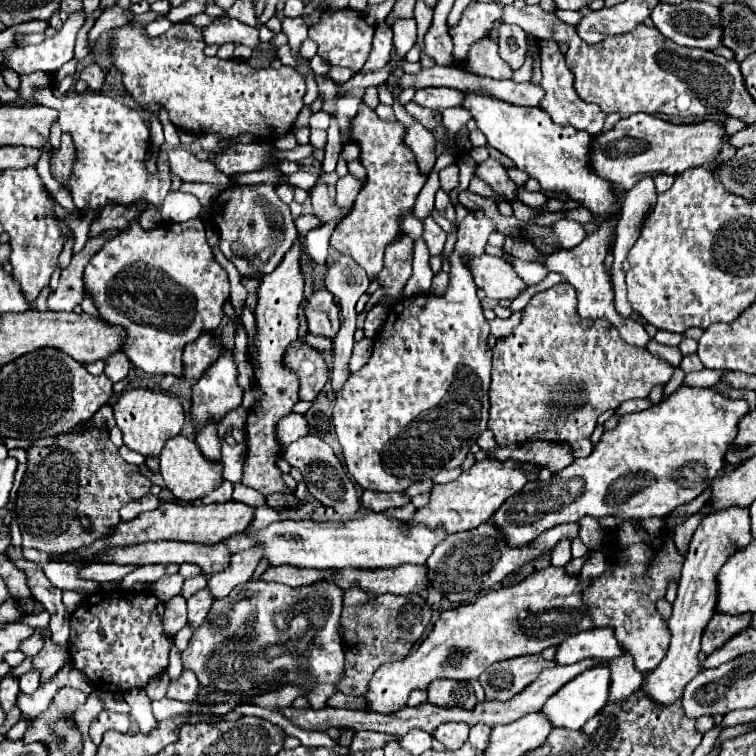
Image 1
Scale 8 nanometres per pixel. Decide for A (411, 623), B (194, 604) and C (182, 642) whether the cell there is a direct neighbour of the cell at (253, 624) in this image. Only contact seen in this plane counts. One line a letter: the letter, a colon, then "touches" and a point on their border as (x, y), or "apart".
A: touches (344, 662)
B: touches (206, 614)
C: touches (188, 641)

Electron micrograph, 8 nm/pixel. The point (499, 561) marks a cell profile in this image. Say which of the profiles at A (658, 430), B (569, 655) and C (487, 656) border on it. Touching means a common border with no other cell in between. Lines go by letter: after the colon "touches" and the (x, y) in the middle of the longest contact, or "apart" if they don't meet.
A: touches (529, 543)
B: apart
C: touches (476, 598)

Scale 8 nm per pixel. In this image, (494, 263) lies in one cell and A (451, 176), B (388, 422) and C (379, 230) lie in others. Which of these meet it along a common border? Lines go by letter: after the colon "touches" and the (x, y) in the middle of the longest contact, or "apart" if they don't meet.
A: apart
B: touches (472, 270)
C: apart

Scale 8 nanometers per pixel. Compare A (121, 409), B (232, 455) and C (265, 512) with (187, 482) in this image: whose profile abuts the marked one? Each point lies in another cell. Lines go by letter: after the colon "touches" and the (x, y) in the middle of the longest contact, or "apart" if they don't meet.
A: touches (166, 442)
B: touches (222, 468)
C: apart

